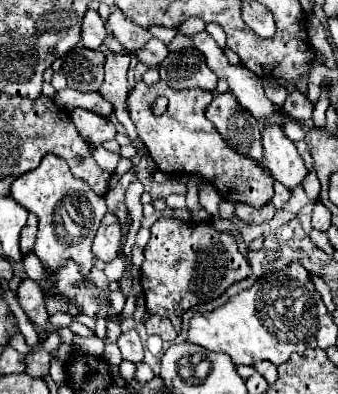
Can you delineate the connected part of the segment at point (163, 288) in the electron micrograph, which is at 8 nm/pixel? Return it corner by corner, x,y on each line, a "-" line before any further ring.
159,219
151,227
151,239
145,247
145,261
141,265
147,313
169,319
175,331
181,329
181,317
187,309
221,297
233,283
249,275
251,267
239,251
237,239
231,233
217,231
211,223

